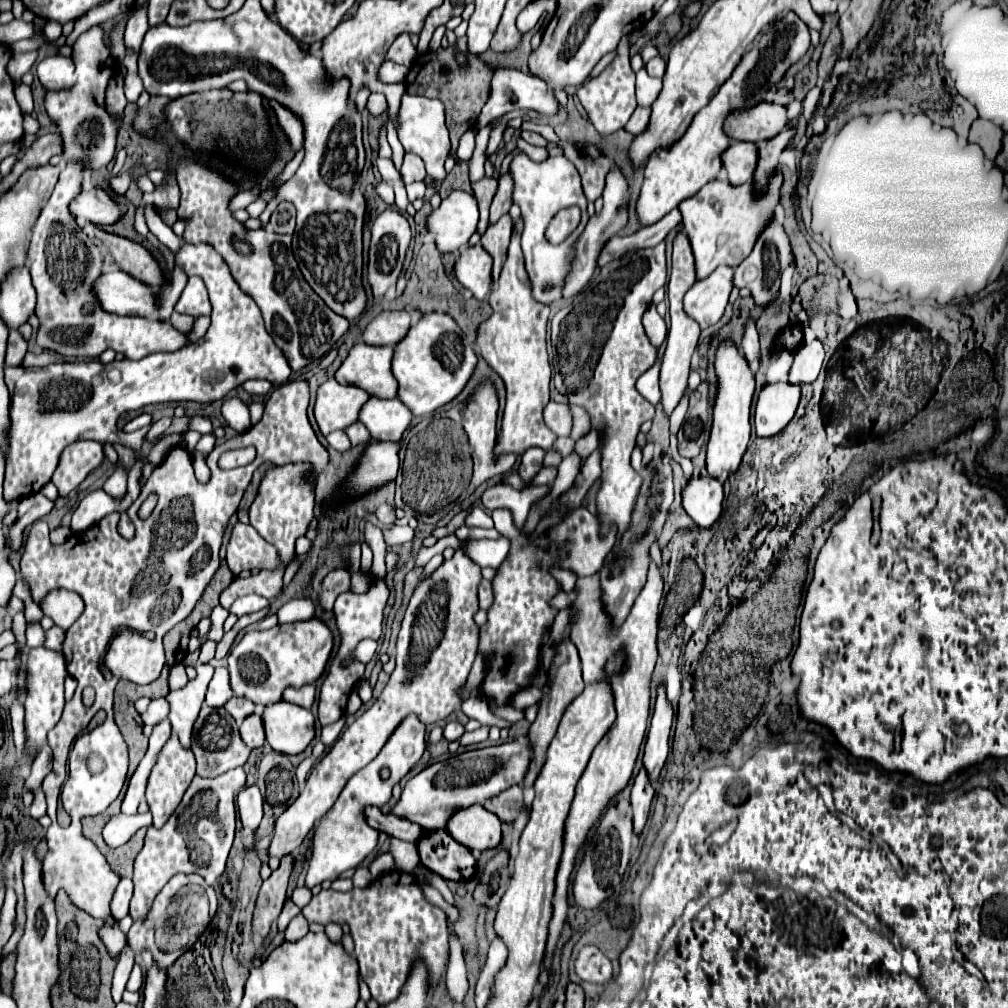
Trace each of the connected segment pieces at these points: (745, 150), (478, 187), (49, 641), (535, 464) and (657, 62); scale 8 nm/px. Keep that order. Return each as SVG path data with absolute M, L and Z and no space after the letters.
M732 142L724 152L724 168L728 170L730 184L746 184L752 180L752 168L756 168L756 144L754 142Z
M484 178L478 184L472 184L474 196L480 206L480 222L478 222L478 234L484 234L488 228L488 216L490 216L490 204L496 194L496 178Z
M54 625L50 630L46 631L44 647L62 653L64 639L65 631Z
M528 448L524 454L522 454L522 460L520 460L520 476L524 480L532 480L532 476L542 468L542 458L544 458L544 450L542 448Z
M656 56L656 58L652 58L652 60L646 64L646 70L648 70L650 76L662 78L662 76L664 76L664 70L666 70L666 62L664 62L660 56Z

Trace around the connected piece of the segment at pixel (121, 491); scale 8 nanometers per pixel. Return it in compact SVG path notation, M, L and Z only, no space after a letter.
M122 466L106 480L104 492L110 494L112 498L120 498L122 500L122 496L126 494L126 472L124 472Z

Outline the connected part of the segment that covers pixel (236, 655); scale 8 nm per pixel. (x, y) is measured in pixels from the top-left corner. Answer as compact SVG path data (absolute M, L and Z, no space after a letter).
M320 618L278 624L270 630L250 630L228 654L230 686L236 696L248 698L256 706L266 708L268 704L280 702L286 688L314 684L324 674L332 648L334 634Z

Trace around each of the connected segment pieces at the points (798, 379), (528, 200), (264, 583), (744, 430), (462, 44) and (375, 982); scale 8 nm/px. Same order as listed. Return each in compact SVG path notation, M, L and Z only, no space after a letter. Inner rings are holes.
M814 340L802 350L798 350L794 364L790 368L790 384L810 384L818 378L824 362L824 348L822 342Z
M518 154L510 162L510 170L514 176L514 204L520 206L522 216L524 216L524 232L522 232L522 252L526 260L526 272L532 282L532 298L536 298L542 304L550 304L554 300L562 298L562 288L566 274L572 270L572 260L576 258L576 240L580 238L580 232L584 232L584 226L588 222L588 212L586 212L586 196L582 192L580 184L580 174L576 172L576 166L568 162L566 156L556 156L556 158L546 158L544 162L532 162L526 154ZM568 206L580 206L582 210L582 220L580 226L570 234L562 244L552 246L544 238L544 230L552 216L560 208ZM546 284L554 284L554 290L544 290Z
M260 572L252 578L235 577L230 586L220 594L220 604L230 608L236 598L246 594L258 594L272 600L282 590L282 572Z
M722 342L716 352L716 374L718 374L718 396L714 404L714 422L708 442L708 476L720 478L722 474L734 474L742 462L742 456L750 438L750 408L754 396L754 378L746 358L734 348L732 342Z
M461 37L456 40L456 46L448 46L448 48L440 48L436 52L424 52L420 54L414 64L410 66L410 72L406 76L406 88L410 94L420 94L426 98L440 98L446 106L446 126L450 130L450 142L452 142L452 156L458 160L456 150L458 150L458 140L460 136L474 128L478 114L482 110L482 106L488 102L488 92L490 92L490 80L492 80L492 72L496 72L496 68L488 66L480 56L472 56L472 52L468 52L467 37ZM454 52L462 52L466 56L466 66L460 66L456 60Z
M394 870L376 880L370 888L354 888L350 892L320 890L320 894L316 894L310 904L302 908L302 914L308 918L308 922L320 922L324 926L328 922L338 922L350 926L360 976L380 1006L396 1000L416 958L422 958L428 964L432 986L446 970L446 914L424 900L422 890L412 874Z

